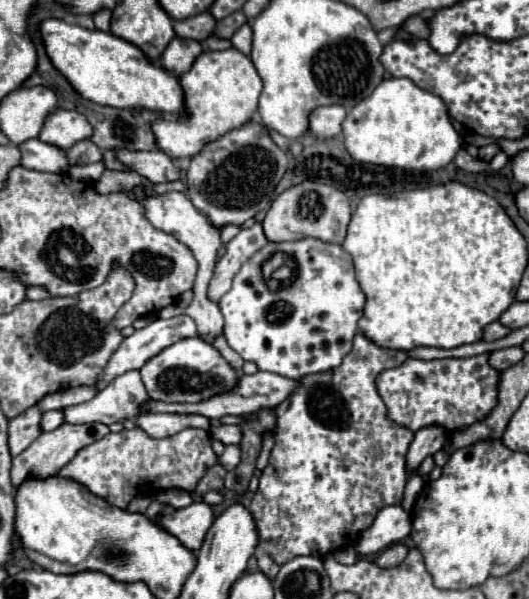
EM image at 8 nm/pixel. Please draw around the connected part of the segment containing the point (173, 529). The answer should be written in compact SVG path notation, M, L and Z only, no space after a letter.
M196 502L192 506L168 512L156 520L164 530L174 534L184 546L190 550L200 550L208 528L214 522L214 514L210 504Z

